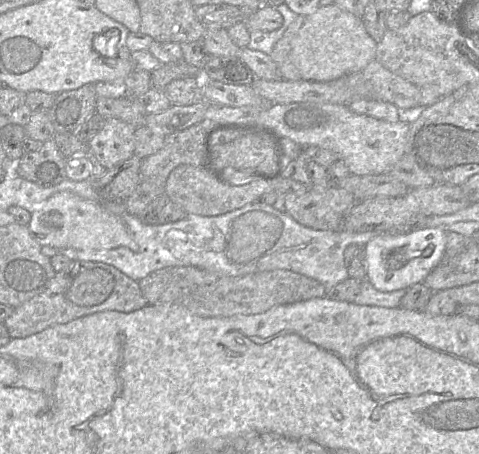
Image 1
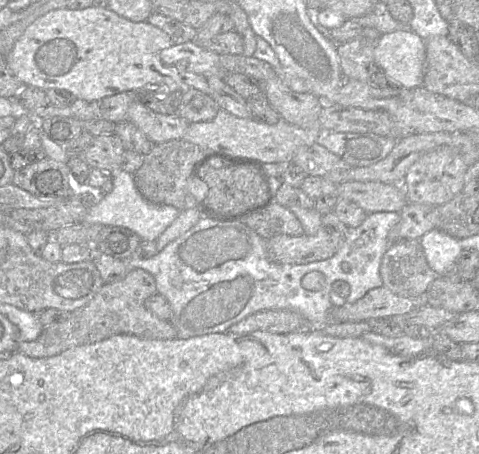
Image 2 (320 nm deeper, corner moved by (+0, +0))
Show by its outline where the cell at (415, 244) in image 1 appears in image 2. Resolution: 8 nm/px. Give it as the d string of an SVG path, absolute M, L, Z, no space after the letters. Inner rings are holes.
M434 228L420 238L426 260L438 276L443 276L462 252L460 240Z

